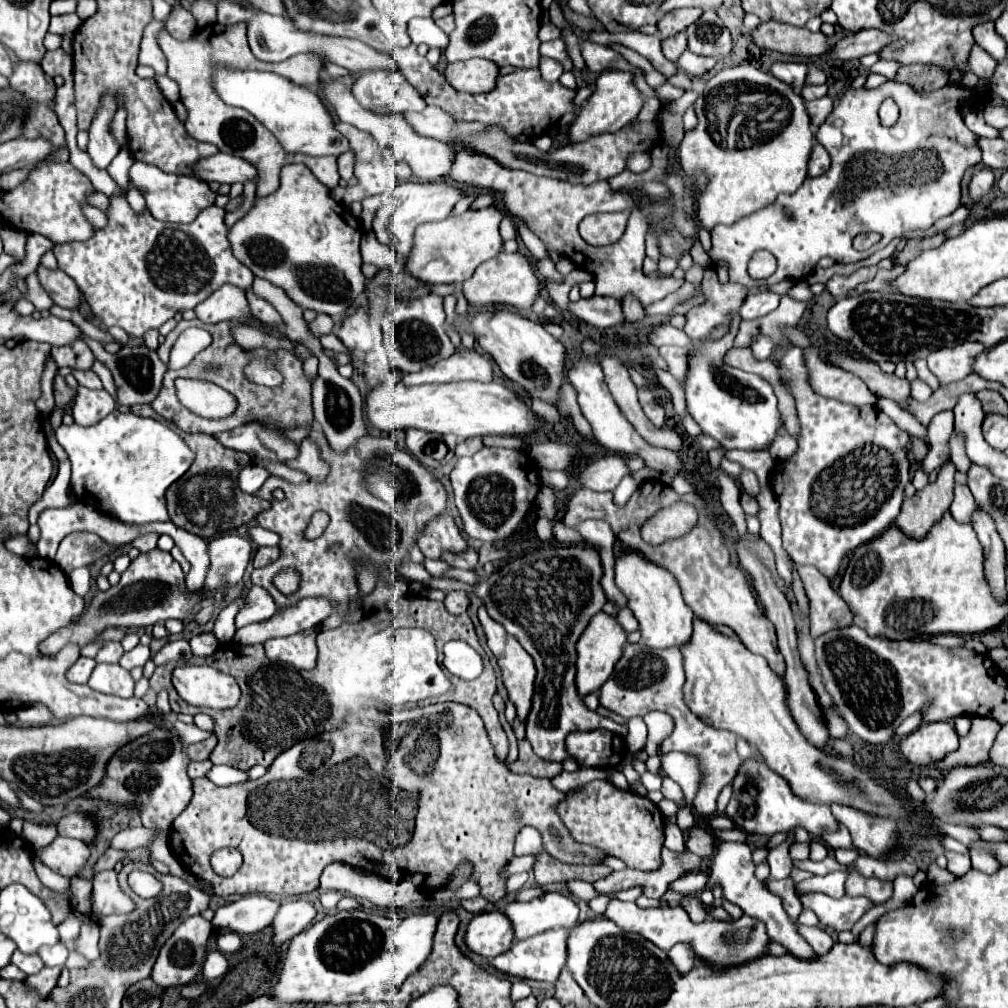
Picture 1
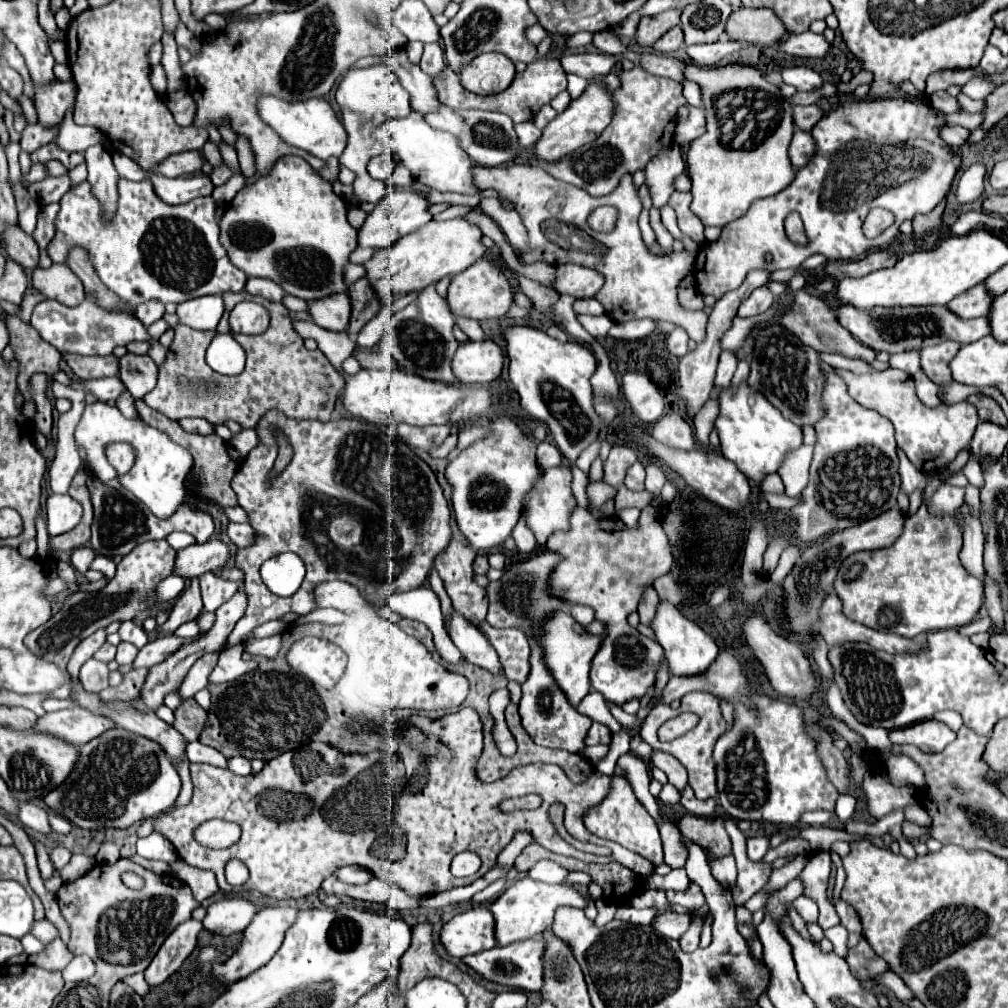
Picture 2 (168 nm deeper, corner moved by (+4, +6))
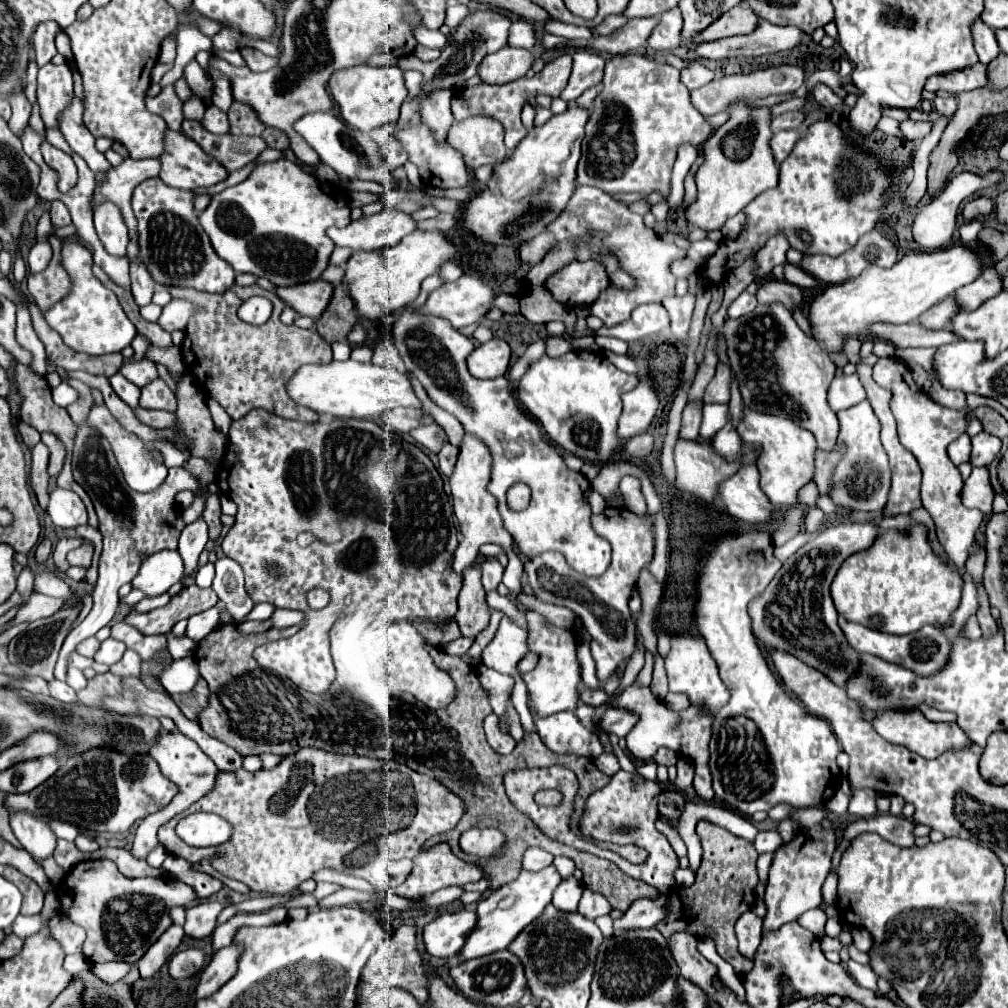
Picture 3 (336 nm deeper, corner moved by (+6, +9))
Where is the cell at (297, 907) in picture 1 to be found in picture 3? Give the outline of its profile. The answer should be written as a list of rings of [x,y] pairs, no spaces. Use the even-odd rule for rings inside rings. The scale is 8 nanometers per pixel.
[[[230,944],[216,952],[210,960],[210,964],[204,968],[198,988],[196,988],[196,1000],[210,998],[220,986],[224,986],[234,974],[236,974],[236,962],[240,956],[240,948]]]

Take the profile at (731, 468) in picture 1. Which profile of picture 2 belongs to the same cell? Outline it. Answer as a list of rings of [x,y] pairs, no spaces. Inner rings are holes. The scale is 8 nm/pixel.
[[[777,473],[767,475],[760,485],[761,489],[768,492],[774,493],[785,493],[784,484],[782,479]]]

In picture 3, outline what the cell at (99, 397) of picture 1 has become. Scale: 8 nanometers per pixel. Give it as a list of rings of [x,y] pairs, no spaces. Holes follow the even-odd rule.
[[[120,372],[114,374],[114,376],[110,378],[110,384],[112,384],[114,392],[116,392],[116,394],[118,394],[130,408],[136,408],[136,406],[138,406],[140,392],[138,392],[138,386],[136,386],[136,384],[128,382]]]

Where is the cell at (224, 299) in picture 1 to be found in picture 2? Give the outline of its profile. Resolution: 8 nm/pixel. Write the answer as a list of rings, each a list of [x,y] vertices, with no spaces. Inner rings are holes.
[[[204,295],[178,305],[176,315],[180,323],[190,325],[192,329],[210,329],[214,331],[224,311],[222,295]]]

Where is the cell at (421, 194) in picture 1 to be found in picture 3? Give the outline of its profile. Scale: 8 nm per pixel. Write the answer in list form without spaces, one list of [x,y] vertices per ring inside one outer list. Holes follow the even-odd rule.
[[[384,208],[378,214],[352,220],[344,228],[328,228],[326,234],[334,246],[360,250],[380,250],[398,244],[406,234],[416,230],[416,222],[402,212]]]

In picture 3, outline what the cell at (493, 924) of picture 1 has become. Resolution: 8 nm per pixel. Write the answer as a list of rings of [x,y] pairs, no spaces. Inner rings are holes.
[[[460,910],[454,914],[440,914],[424,926],[424,946],[434,958],[454,958],[464,944],[464,938],[476,926],[476,912]]]

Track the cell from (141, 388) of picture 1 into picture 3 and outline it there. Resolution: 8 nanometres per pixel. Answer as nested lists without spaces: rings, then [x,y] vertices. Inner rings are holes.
[[[146,358],[140,360],[140,362],[126,362],[126,364],[122,364],[120,374],[124,374],[136,386],[146,386],[148,382],[158,378],[158,370],[156,370],[154,362],[146,360]]]

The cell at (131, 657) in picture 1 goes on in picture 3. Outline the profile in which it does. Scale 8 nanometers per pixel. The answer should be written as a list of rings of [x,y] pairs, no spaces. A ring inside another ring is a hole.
[[[108,638],[108,640],[104,640],[100,644],[100,650],[94,654],[94,660],[100,662],[100,664],[106,664],[106,666],[112,666],[112,664],[120,662],[120,658],[122,658],[124,652],[126,652],[124,642]]]

